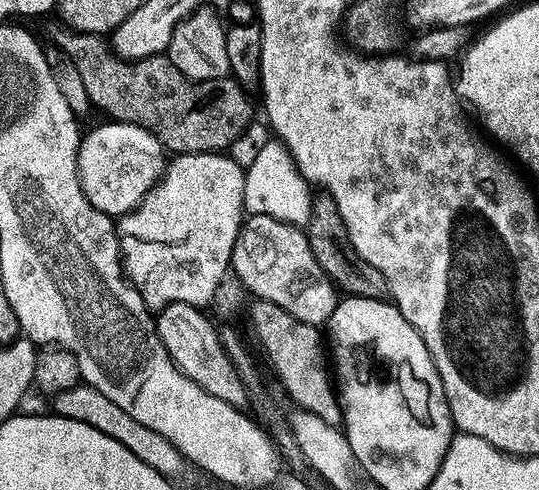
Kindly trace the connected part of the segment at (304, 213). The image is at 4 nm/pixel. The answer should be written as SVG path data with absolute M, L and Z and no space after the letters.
M272 138L261 149L253 164L246 171L243 209L247 215L270 215L292 226L305 227L311 218L311 204L314 199L311 185L294 163L290 150L281 139Z

